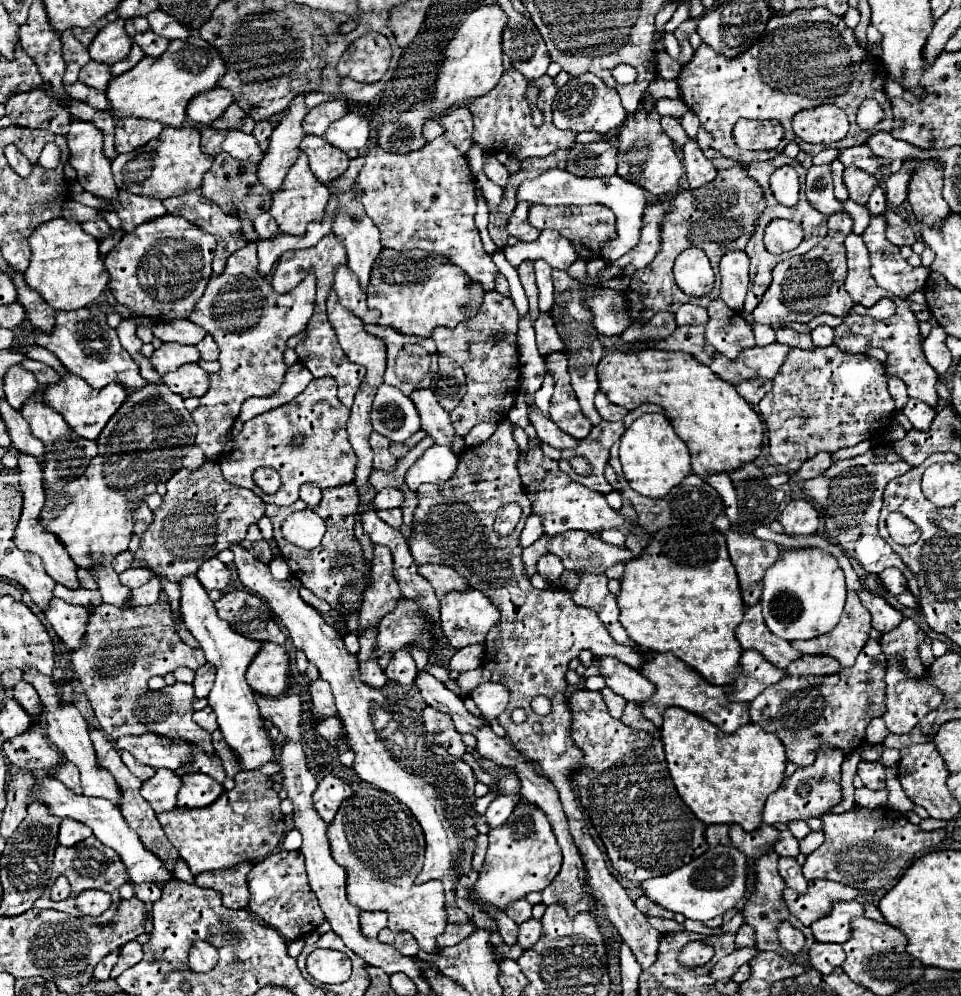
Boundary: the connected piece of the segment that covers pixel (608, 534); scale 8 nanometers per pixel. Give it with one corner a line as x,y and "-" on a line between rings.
606,529
600,533
600,537
606,543
614,543
614,545
624,545
624,541
626,541
626,533
622,529

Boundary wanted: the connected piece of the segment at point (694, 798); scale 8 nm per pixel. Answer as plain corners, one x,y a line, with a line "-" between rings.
668,707
664,711
662,741
678,795
700,821
706,825
738,823
747,832
760,827
766,797
780,787
786,767
784,745
774,733
748,723
726,735
694,713

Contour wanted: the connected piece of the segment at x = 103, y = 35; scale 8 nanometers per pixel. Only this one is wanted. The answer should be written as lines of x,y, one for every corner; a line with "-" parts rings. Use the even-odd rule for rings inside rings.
116,19
108,23
90,43
90,57
94,61
102,61
106,65
114,65
122,61
132,47
130,37
124,33
124,21

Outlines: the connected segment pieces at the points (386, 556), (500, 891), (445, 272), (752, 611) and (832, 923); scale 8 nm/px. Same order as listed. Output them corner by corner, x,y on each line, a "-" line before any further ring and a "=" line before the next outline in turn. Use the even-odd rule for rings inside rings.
382,545
374,547
372,559
372,577
364,591
364,601
358,617
358,635
366,629
376,627
384,615
392,613
400,601
400,587
392,575
392,555
390,549
=
518,803
514,813
500,827
490,829
490,845
480,869
480,877
468,895
470,901
478,903
480,911
486,913
484,905
506,911
518,899
524,899
532,891
544,891
558,875
562,865
562,853
556,843
554,831
546,815
536,805
=
392,249
380,251
380,255
372,267
370,285
368,285
366,293
368,293
368,307
380,311
378,325
386,325
386,327
396,329
398,333
418,335
418,337
430,337
436,327
454,329
460,321
478,313
482,299
484,299
482,285
472,281
458,265
452,265
442,255
424,253
424,251
416,251
416,255
410,255
408,251
392,251
=
760,603
746,609
744,621
736,629
736,639
742,645
742,649
756,649
778,669
786,669
788,663
800,657
800,653
792,649
788,641
768,633
768,627
760,617
=
834,901
832,911
810,925
816,941
822,943
846,943
850,937
850,919
864,915
864,907
858,901

